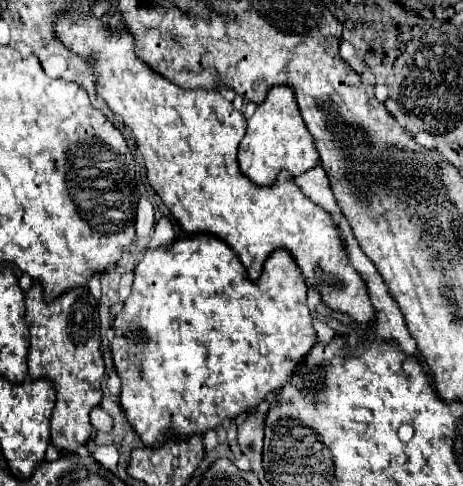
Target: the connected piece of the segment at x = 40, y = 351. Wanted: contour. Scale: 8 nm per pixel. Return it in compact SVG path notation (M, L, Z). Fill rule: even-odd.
M39 282L25 292L25 322L29 326L29 376L49 378L57 390L57 402L51 416L51 442L63 452L75 452L77 446L91 438L89 412L101 402L101 380L105 364L101 356L99 336L99 312L97 300L89 288L71 288L59 296L59 300L43 300L43 288Z

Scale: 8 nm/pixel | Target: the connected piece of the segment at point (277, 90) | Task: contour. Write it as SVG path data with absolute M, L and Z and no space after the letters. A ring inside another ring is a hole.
M289 86L271 88L263 104L257 106L255 114L247 122L247 132L239 144L239 168L255 184L271 184L277 170L287 170L297 176L317 166L317 162L319 154L315 150L315 140L303 124L299 106L295 104L295 94Z

